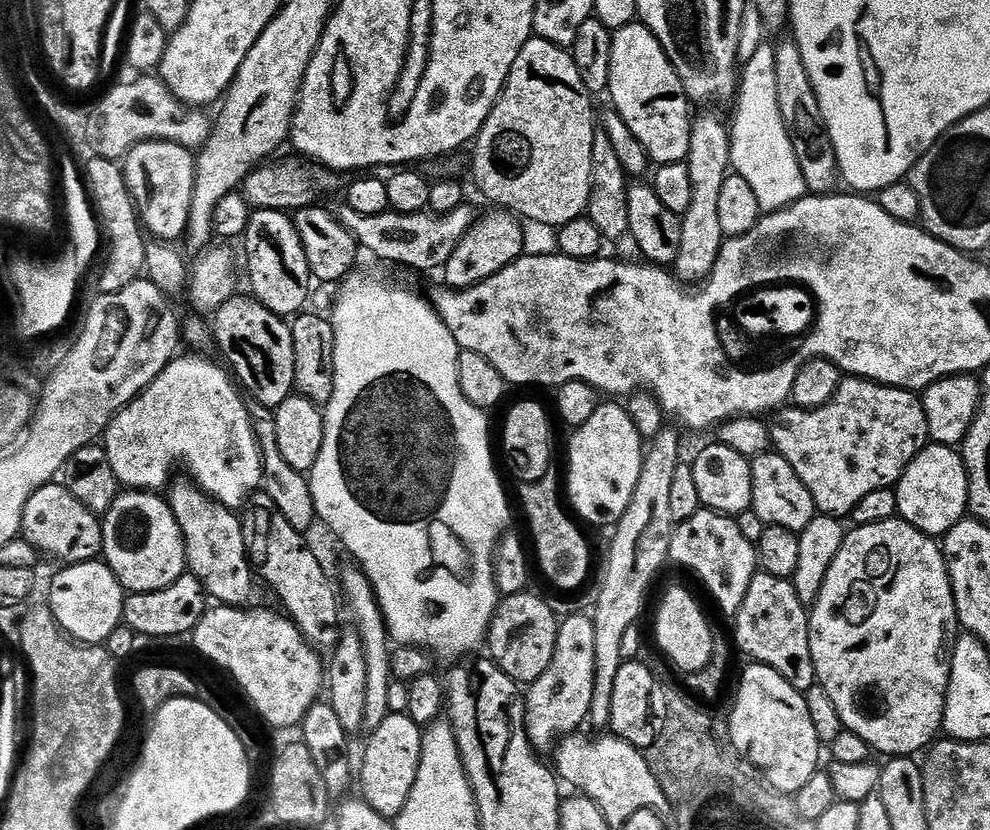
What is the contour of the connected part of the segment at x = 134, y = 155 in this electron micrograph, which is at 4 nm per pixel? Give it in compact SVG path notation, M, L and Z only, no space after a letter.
M144 140L141 144L135 144L128 151L122 161L124 181L132 200L136 203L136 210L140 217L141 225L149 233L153 232L155 239L160 242L176 242L185 235L190 220L190 206L194 198L194 186L196 185L196 156L181 144L172 144L168 140Z

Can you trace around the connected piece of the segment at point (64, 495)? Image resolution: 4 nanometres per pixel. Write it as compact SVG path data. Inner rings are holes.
M60 482L45 484L33 492L30 499L26 502L24 511L24 527L22 529L23 539L27 540L37 553L53 556L56 560L64 560L65 565L82 564L85 560L95 560L104 551L104 529L102 520L97 513L86 507L67 487L64 488Z

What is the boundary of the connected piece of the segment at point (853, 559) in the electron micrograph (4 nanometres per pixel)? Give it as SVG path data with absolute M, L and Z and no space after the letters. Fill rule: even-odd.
M899 518L853 527L845 535L834 562L830 562L830 570L826 570L826 580L822 582L818 598L810 605L808 614L810 654L814 658L816 679L819 687L824 688L826 694L830 694L830 702L834 702L834 710L838 710L841 725L847 731L858 734L858 738L866 741L873 753L885 752L885 757L888 758L915 757L916 752L921 751L920 753L923 753L941 735L944 727L944 707L946 706L946 694L948 693L949 670L949 665L946 663L944 639L948 636L948 623L954 620L956 611L956 598L952 595L953 583L953 577L950 575L950 564L942 551L941 545L933 537L918 531L917 528L910 526Z

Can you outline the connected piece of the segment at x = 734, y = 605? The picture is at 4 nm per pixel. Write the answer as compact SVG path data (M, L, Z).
M711 510L696 512L694 518L683 521L673 531L670 560L693 568L728 618L735 617L736 611L742 606L742 598L746 598L746 590L750 590L750 582L758 571L756 545L742 535L742 530L738 530L733 517Z

